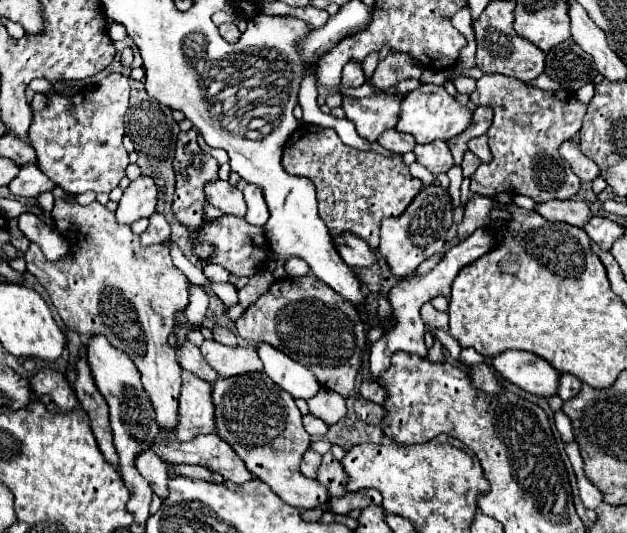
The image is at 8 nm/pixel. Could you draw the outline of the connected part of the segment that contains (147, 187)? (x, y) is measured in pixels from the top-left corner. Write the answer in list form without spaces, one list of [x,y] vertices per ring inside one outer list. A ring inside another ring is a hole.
[[[139,176],[133,180],[119,200],[117,208],[117,222],[119,224],[133,224],[139,218],[149,218],[155,212],[157,204],[157,184],[151,176]]]

